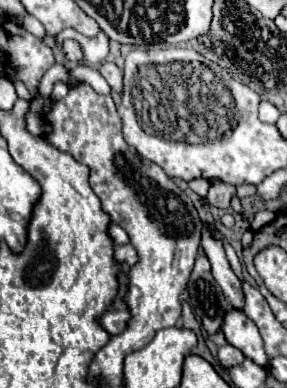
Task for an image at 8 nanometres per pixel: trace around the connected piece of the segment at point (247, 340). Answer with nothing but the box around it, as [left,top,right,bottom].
[222,308,268,366]

